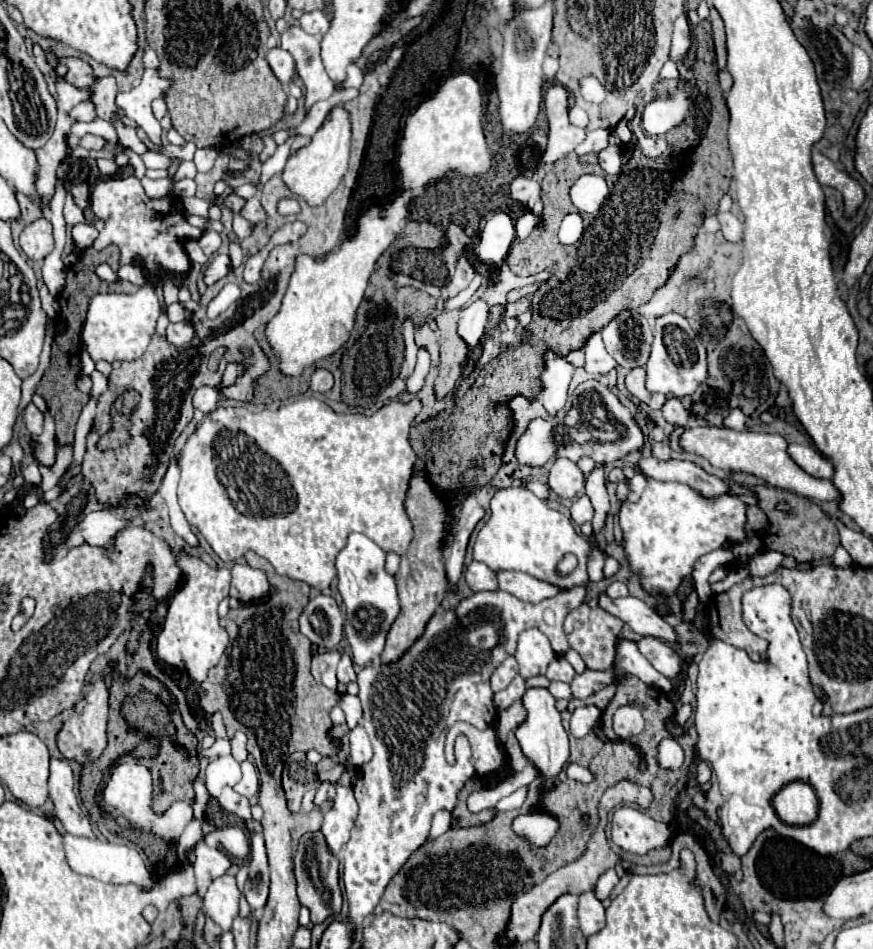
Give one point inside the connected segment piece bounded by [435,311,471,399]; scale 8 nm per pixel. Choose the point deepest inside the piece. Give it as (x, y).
(452, 353)

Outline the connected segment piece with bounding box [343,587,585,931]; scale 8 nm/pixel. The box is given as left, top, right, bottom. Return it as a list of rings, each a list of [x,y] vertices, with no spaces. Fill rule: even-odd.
[[[573,587],[569,591],[561,591],[551,599],[543,599],[541,603],[523,603],[513,595],[497,589],[497,591],[483,591],[463,599],[457,609],[435,613],[425,633],[417,639],[417,643],[397,661],[389,665],[369,665],[363,667],[357,675],[359,683],[359,699],[363,703],[363,727],[373,745],[373,759],[357,769],[353,791],[359,803],[359,815],[355,827],[351,831],[351,839],[345,845],[345,869],[343,869],[343,883],[349,899],[349,915],[351,915],[351,931],[361,929],[361,921],[371,915],[381,895],[385,893],[389,881],[395,873],[403,867],[403,863],[427,841],[429,827],[437,811],[453,811],[457,805],[457,795],[463,785],[475,775],[471,747],[465,735],[459,735],[455,741],[455,757],[457,763],[449,765],[443,763],[443,739],[445,731],[455,721],[467,721],[477,729],[487,729],[497,719],[497,709],[493,705],[493,691],[489,687],[489,677],[495,667],[509,655],[505,653],[507,643],[511,639],[515,653],[515,643],[521,631],[535,627],[543,635],[547,635],[553,651],[563,655],[569,645],[563,633],[563,621],[569,611],[579,607],[585,597],[585,587]],[[443,699],[453,699],[449,715],[445,719],[443,729]]]

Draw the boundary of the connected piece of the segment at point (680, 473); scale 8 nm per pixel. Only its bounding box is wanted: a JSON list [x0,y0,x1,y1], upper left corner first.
[639,457,731,499]

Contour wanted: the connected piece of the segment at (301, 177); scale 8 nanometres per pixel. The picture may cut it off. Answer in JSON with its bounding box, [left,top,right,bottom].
[283,103,351,205]

